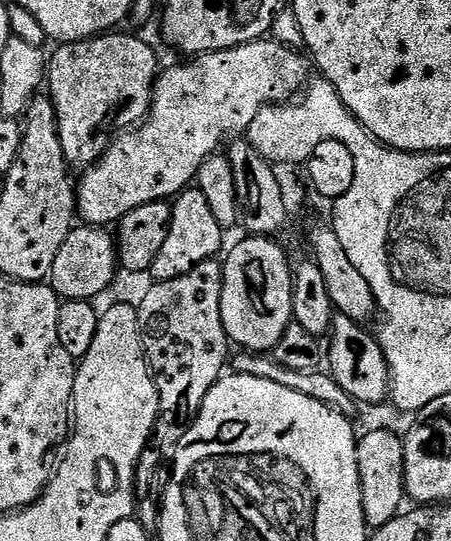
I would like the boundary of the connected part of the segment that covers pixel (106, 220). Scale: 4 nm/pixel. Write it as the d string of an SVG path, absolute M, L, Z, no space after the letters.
M262 39L234 49L200 54L194 60L197 61L194 65L162 68L153 85L153 102L149 108L149 116L140 125L122 132L106 148L105 154L80 174L81 182L78 180L75 185L76 212L80 220L94 227L109 227L120 221L123 215L127 215L127 211L135 211L135 207L143 207L152 201L176 198L181 190L190 188L199 167L203 167L206 159L220 150L217 148L221 141L228 142L248 134L255 115L259 115L259 111L266 105L288 102L306 88L306 58L301 58L297 52L296 48L282 45L279 41Z

